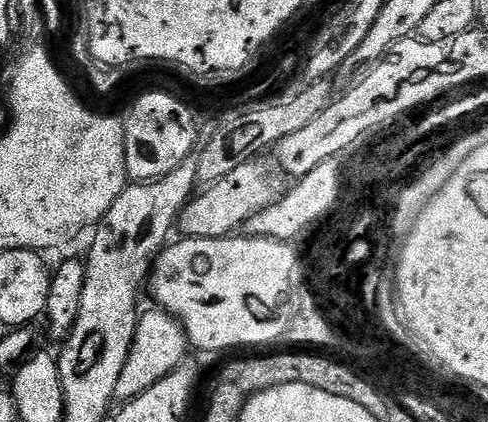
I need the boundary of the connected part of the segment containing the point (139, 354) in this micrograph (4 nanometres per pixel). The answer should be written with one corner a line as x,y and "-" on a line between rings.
162,309
147,311
138,316
135,324
135,336
131,341
127,360
117,377
114,398
119,401
135,399
145,393
150,386
165,378
172,370
184,362
183,354
189,351
187,336
184,335
178,319

